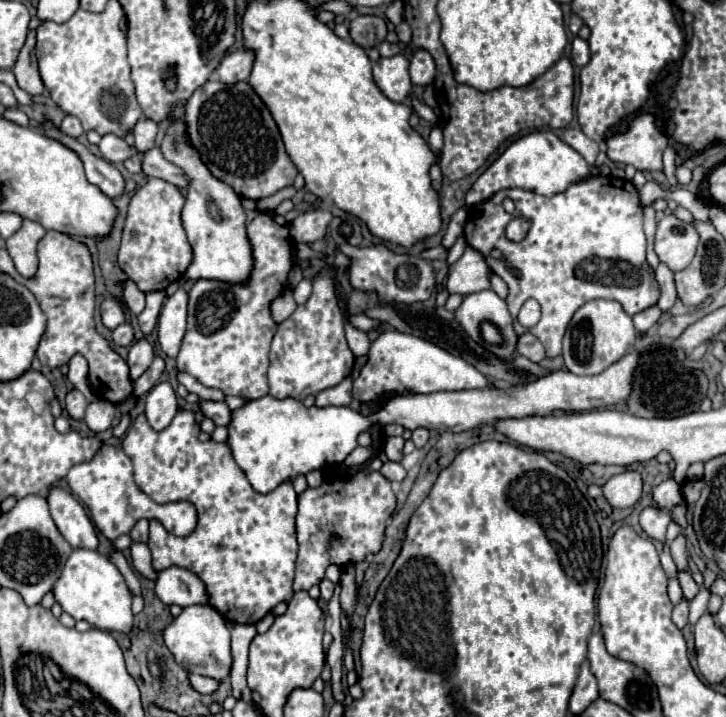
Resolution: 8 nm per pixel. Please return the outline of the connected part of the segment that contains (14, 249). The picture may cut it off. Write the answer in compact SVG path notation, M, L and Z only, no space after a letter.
M26 219L22 227L6 241L6 249L20 275L28 277L36 273L36 245L44 235L46 229L40 223Z

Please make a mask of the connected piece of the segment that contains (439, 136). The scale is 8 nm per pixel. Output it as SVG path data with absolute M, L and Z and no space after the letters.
M434 126L430 132L428 143L431 149L437 154L441 154L443 147L443 133L440 127Z

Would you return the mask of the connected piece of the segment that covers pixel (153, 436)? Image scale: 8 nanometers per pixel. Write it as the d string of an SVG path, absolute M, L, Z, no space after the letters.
M178 411L172 423L162 431L152 431L144 415L138 415L136 421L124 435L122 447L130 457L134 467L134 481L142 493L146 493L156 503L172 503L172 501L188 501L198 511L198 525L186 537L174 537L168 533L160 521L150 521L150 541L148 547L152 551L152 567L156 571L166 567L182 567L200 577L206 587L208 605L214 607L226 621L230 623L246 623L248 615L252 621L252 613L268 613L280 601L288 601L292 597L292 579L294 579L294 563L298 555L296 541L296 511L298 497L292 483L282 483L276 491L268 495L260 495L252 491L244 471L236 467L232 453L226 443L216 441L198 441L200 427L194 423L192 411Z

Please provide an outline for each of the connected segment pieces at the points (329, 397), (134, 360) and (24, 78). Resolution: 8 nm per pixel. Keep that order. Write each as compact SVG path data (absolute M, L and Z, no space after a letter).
M346 377L342 383L336 387L324 389L316 395L316 405L326 407L326 405L348 405L352 401L352 377Z
M140 339L136 345L130 347L130 353L128 353L128 367L130 367L130 379L136 381L152 363L154 359L154 349L148 341Z
M30 31L28 39L18 55L18 61L14 65L14 75L18 79L18 85L32 97L42 95L42 91L44 91L44 83L42 83L42 77L38 71L38 59L36 59L34 47L36 47L36 31Z

